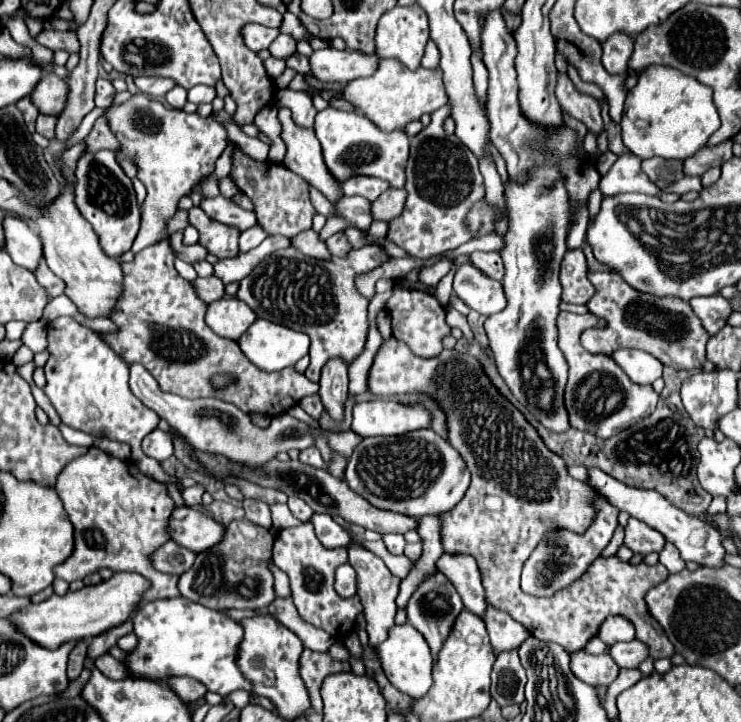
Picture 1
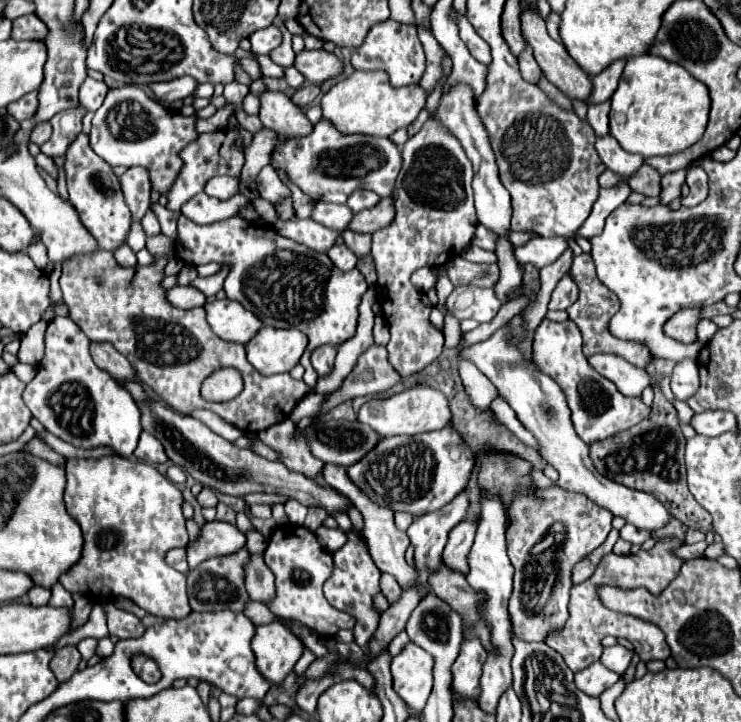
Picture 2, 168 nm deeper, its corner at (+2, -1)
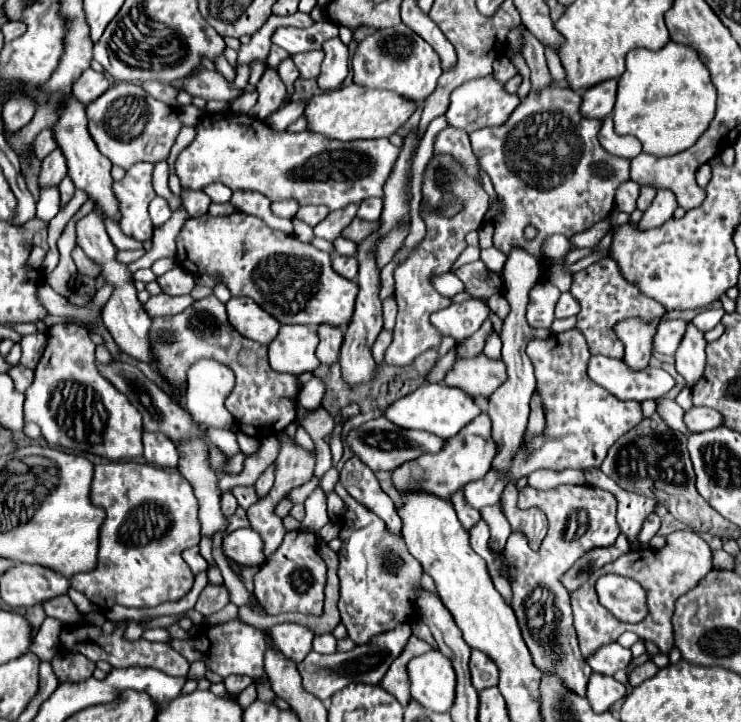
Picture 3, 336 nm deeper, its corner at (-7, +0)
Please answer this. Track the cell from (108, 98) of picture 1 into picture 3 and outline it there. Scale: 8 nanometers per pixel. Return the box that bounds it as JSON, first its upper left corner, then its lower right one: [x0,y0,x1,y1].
[73,70,109,106]

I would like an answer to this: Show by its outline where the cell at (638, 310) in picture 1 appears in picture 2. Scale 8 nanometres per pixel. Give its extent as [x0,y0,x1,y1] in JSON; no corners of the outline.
[568,253,650,367]

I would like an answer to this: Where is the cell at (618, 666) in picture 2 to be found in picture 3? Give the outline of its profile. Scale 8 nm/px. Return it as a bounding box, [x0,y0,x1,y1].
[587,642,631,676]

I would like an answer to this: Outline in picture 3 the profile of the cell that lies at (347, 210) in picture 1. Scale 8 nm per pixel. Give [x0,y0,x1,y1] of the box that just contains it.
[297,206,329,226]

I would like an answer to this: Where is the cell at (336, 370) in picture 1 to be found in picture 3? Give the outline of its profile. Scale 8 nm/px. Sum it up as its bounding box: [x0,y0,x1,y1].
[317,324,343,366]

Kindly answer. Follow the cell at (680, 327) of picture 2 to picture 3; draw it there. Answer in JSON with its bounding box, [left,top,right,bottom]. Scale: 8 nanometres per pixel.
[655,320,685,356]

